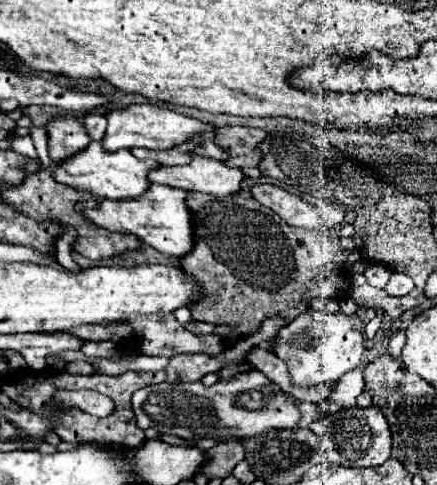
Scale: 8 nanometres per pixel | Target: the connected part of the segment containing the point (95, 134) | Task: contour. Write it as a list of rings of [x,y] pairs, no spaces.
[[[86,113],[84,115],[84,125],[86,125],[86,131],[92,139],[102,139],[104,137],[104,131],[106,131],[106,115],[102,113]]]

